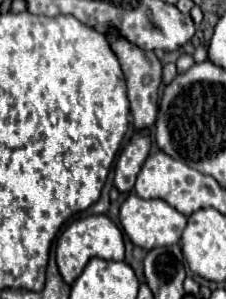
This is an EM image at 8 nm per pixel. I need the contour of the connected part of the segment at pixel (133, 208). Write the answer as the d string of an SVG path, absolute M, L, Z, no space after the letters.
M133 192L121 204L119 220L121 220L125 234L131 238L131 242L145 248L145 250L151 250L151 248L157 248L157 246L177 244L181 240L181 232L187 224L187 218L183 214L179 214L175 208L171 208L167 202L163 202L163 200L143 200Z

